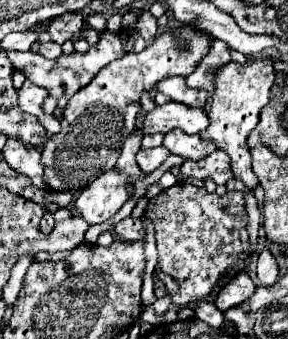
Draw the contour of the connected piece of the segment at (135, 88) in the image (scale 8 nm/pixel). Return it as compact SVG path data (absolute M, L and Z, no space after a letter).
M191 27L165 31L141 53L127 53L125 57L103 67L95 79L79 89L61 119L61 131L51 135L43 145L45 183L55 191L79 191L99 177L99 173L113 169L125 139L135 129L135 117L139 113L139 97L143 91L151 91L161 79L183 75L187 77L197 63L207 55L209 39Z

